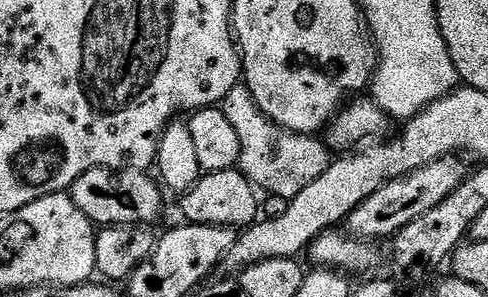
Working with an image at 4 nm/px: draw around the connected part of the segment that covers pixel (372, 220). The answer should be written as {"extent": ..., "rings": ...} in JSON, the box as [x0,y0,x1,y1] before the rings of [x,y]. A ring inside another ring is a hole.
{"extent":[345,155,469,241],"rings":[[[446,155],[443,159],[433,161],[411,175],[404,175],[402,179],[390,179],[377,193],[373,193],[345,221],[345,227],[354,238],[364,241],[387,239],[399,234],[405,225],[409,225],[417,217],[429,213],[429,209],[437,209],[457,185],[461,185],[469,174],[469,167],[462,163],[462,158]]]}

